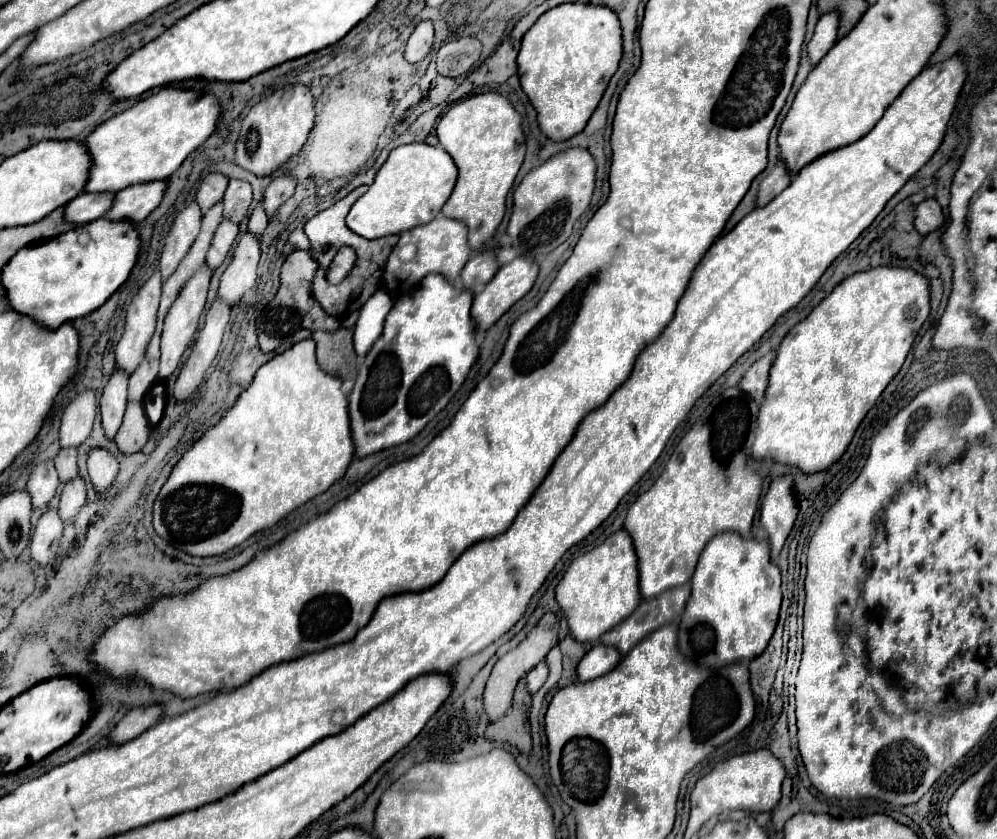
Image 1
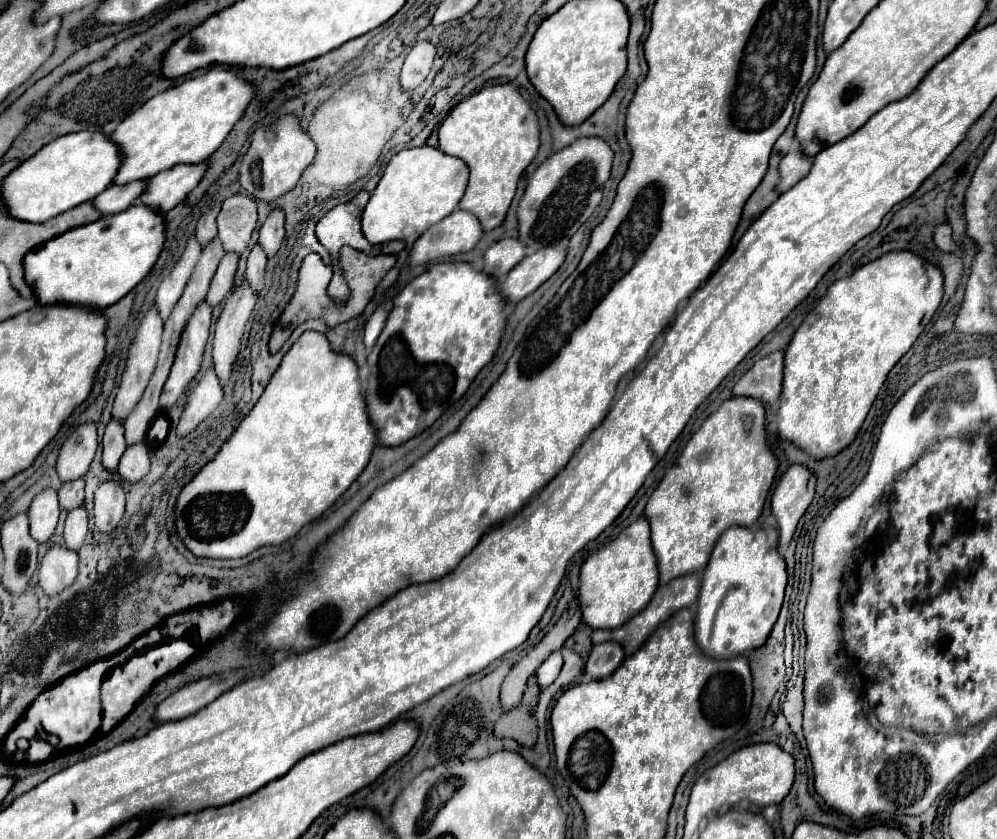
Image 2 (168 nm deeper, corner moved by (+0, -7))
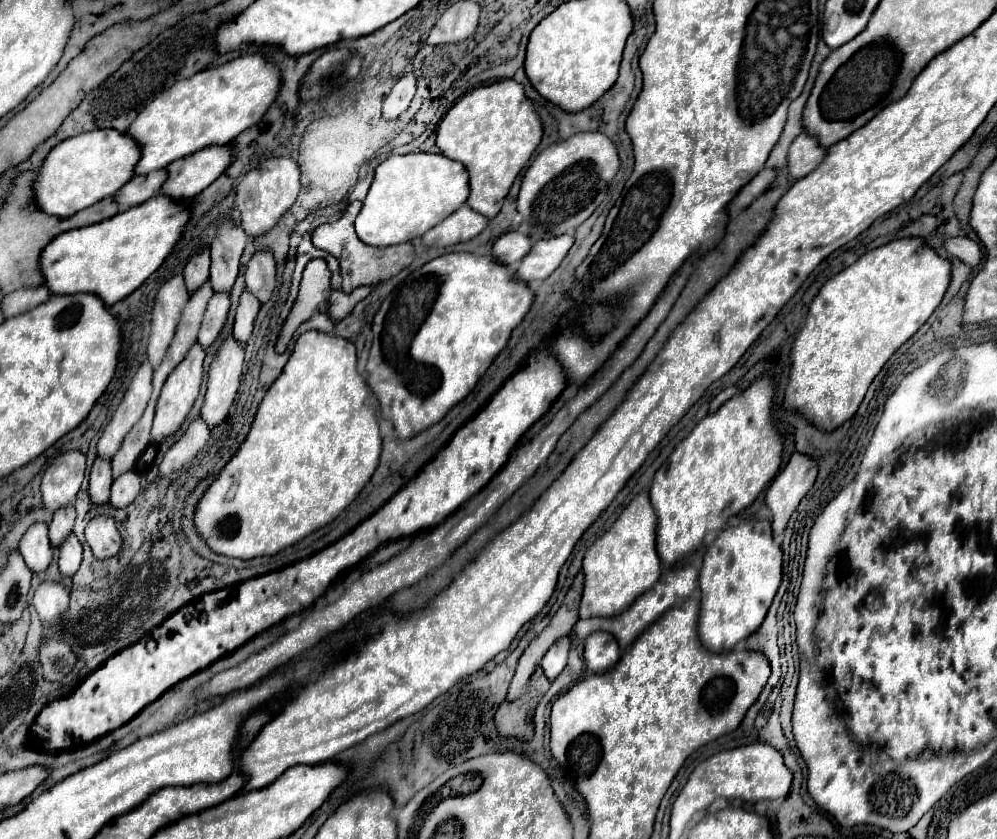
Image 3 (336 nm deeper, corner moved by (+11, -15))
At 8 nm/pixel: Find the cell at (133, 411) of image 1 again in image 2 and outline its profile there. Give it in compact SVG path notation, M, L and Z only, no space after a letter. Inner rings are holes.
M144 443L128 447L118 465L120 477L128 483L138 483L148 471L150 471L150 449Z

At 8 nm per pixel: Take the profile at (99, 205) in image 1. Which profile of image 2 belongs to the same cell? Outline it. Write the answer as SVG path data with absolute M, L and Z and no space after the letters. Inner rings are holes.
M142 179L142 183L126 183L126 187L110 185L104 193L100 193L94 199L94 205L102 215L120 213L120 211L128 209L138 199L138 195L142 195L142 187L146 187L144 179Z

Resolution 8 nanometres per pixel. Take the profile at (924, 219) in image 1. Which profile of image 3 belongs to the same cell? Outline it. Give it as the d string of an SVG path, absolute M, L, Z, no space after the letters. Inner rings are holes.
M951 237L945 241L945 251L951 253L953 257L961 259L963 263L975 267L981 259L981 249L975 241L967 239L967 237Z

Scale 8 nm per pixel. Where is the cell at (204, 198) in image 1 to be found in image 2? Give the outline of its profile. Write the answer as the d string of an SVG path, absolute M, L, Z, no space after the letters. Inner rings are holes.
M216 203L210 211L206 211L196 227L196 239L200 243L200 247L206 247L206 243L210 243L216 237L216 215L220 211L220 203Z

